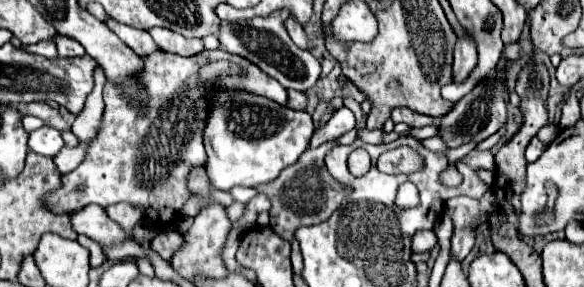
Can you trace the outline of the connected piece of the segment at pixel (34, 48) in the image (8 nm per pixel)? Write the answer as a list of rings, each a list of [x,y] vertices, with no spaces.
[[[40,41],[36,45],[30,45],[30,47],[24,47],[26,51],[30,53],[38,53],[38,55],[44,55],[44,57],[56,57],[56,47],[52,41]]]

